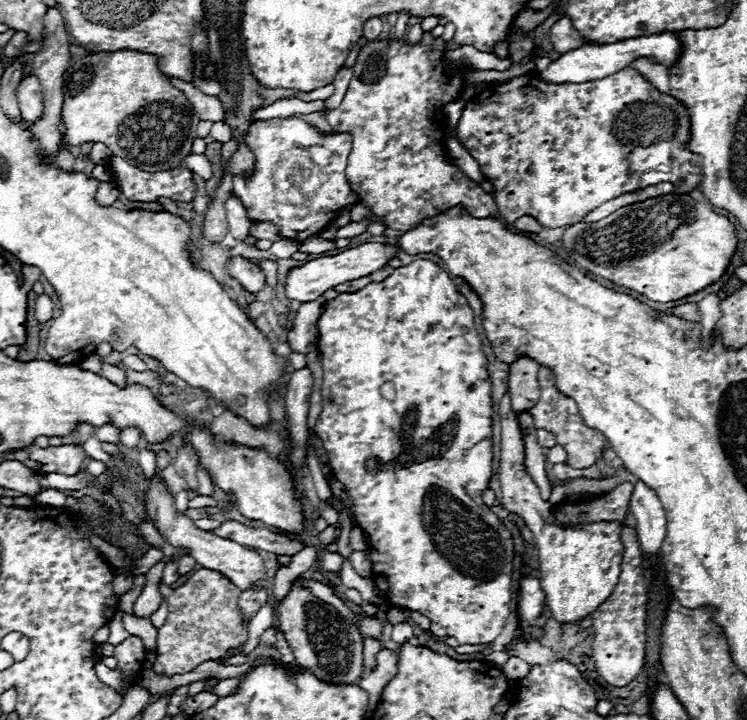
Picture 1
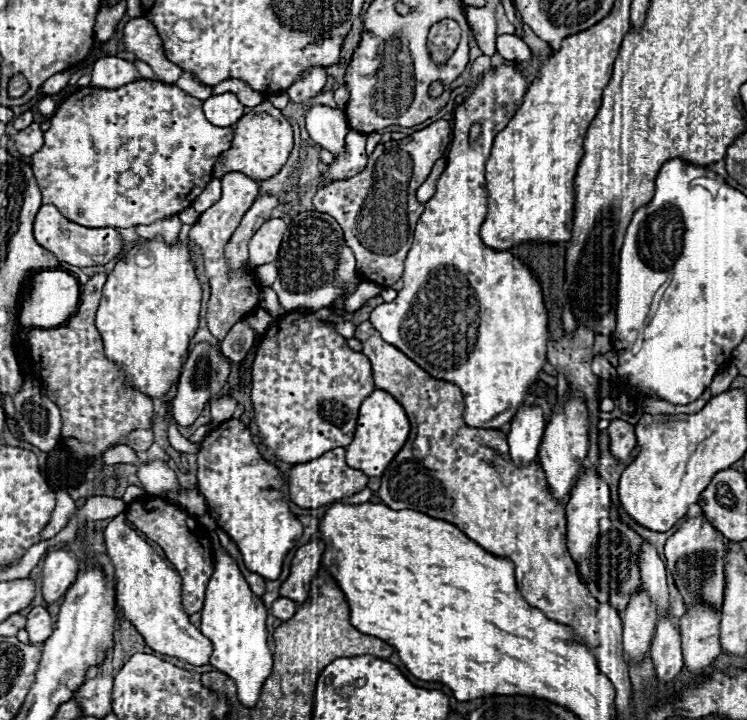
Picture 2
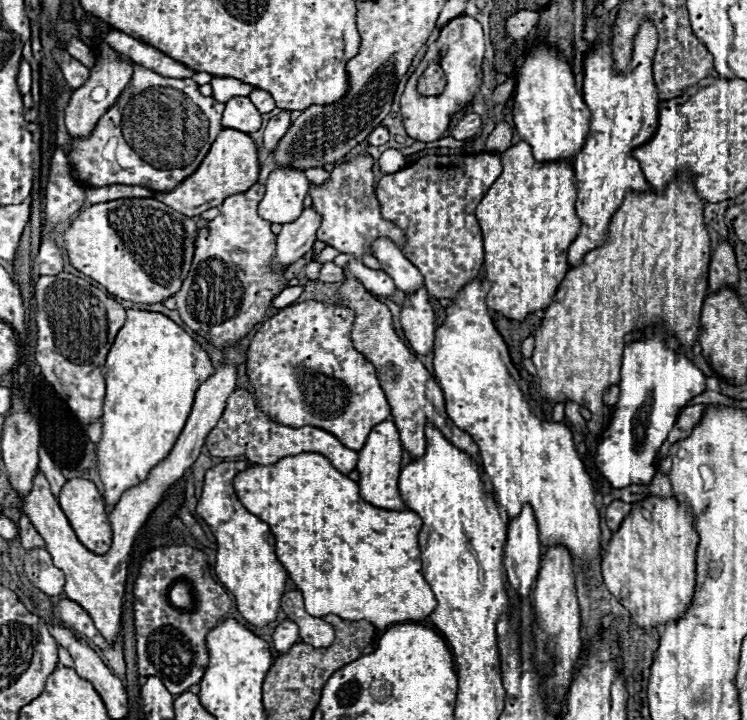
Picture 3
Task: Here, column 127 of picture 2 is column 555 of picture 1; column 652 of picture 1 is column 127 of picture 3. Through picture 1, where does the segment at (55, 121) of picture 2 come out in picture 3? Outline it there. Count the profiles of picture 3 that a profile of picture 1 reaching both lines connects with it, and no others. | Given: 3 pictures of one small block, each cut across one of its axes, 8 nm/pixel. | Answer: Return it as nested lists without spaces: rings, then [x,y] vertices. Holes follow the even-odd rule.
[[[134,66],[132,82],[120,94],[120,98],[116,100],[116,106],[112,106],[98,120],[94,132],[88,138],[72,140],[72,150],[68,154],[70,174],[86,188],[130,184],[130,186],[146,186],[156,192],[174,190],[174,186],[178,186],[184,178],[196,172],[196,168],[208,154],[212,142],[222,130],[222,124],[220,124],[222,110],[224,110],[224,104],[214,100],[212,96],[202,96],[198,90],[198,84],[192,78],[182,78],[182,80],[164,78],[148,68]]]

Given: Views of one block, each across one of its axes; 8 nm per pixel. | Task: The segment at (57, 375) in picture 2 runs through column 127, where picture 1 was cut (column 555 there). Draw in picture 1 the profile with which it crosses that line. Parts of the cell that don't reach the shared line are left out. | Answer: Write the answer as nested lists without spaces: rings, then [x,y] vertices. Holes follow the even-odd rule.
[[[546,366],[540,368],[538,372],[538,382],[540,382],[540,400],[536,402],[536,406],[530,410],[532,418],[534,418],[534,426],[536,428],[544,428],[548,432],[552,432],[556,436],[556,444],[560,444],[566,452],[568,452],[568,460],[566,464],[572,466],[572,468],[590,468],[594,464],[598,464],[598,460],[602,460],[602,454],[604,454],[604,444],[606,444],[606,438],[596,430],[596,428],[590,428],[584,424],[582,416],[578,414],[578,408],[576,408],[576,402],[568,396],[564,396],[556,384],[554,384],[554,372]]]

